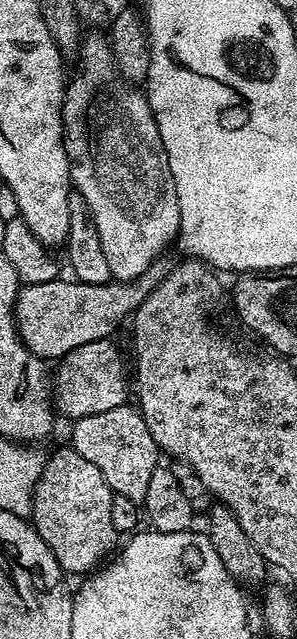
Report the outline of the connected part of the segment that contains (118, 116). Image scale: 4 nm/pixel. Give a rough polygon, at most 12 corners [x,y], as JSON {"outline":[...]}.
{"outline":[[97,34],[61,123],[107,268],[138,278],[178,237],[149,100]]}

